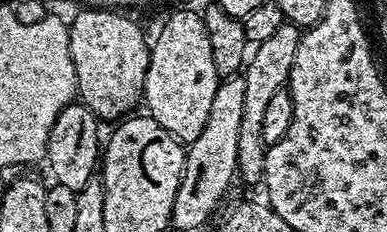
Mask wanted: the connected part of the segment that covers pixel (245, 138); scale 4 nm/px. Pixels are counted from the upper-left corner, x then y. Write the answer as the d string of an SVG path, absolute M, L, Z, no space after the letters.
M281 22L274 37L266 37L266 41L262 41L255 48L256 56L254 56L254 51L243 72L242 78L246 81L246 102L242 105L242 129L238 133L236 170L239 178L241 180L244 178L248 183L259 184L264 178L266 144L262 133L263 118L266 109L270 106L270 101L274 98L274 93L285 90L290 77L290 69L294 65L294 55L298 53L301 34L301 28L295 23Z

